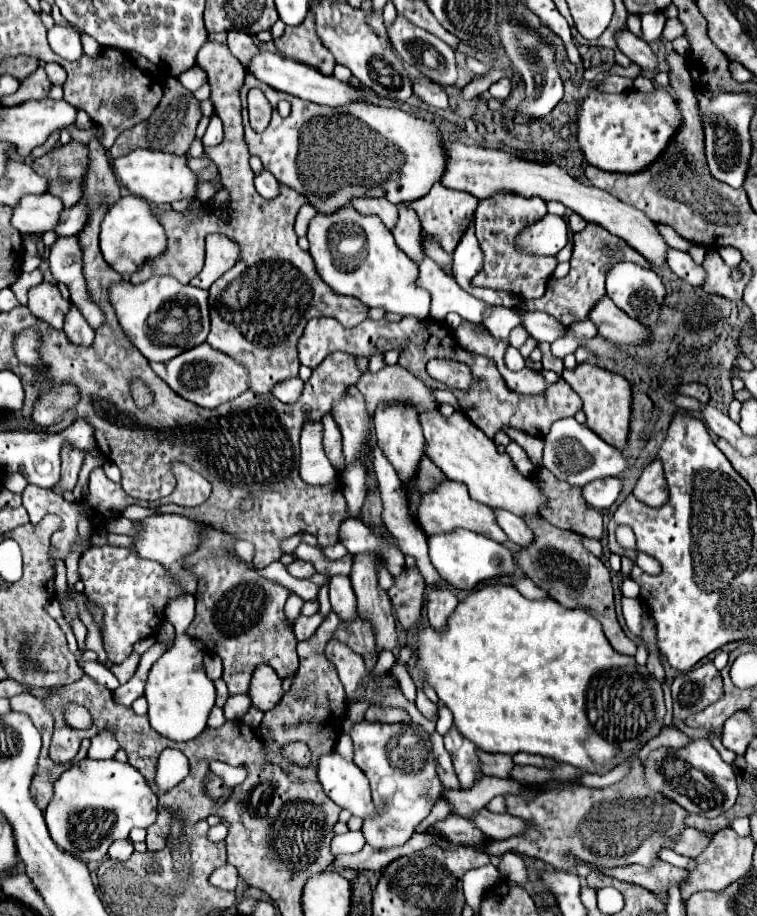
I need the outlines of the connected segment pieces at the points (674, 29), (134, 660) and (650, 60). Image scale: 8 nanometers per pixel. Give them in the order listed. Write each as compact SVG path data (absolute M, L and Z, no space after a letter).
M668 18L668 20L666 20L666 26L664 26L664 30L662 30L662 38L668 40L668 42L672 42L674 38L678 38L678 36L682 36L682 34L684 34L682 22L676 20L676 18Z
M132 652L132 656L128 656L122 664L112 666L110 670L112 670L112 674L120 680L120 684L126 684L126 682L134 676L134 672L136 672L136 668L138 668L138 662L140 662L140 656L138 656L136 652Z
M630 30L616 32L616 46L620 52L624 52L634 64L638 64L642 70L658 72L658 60L656 54L650 50L650 46L634 36Z

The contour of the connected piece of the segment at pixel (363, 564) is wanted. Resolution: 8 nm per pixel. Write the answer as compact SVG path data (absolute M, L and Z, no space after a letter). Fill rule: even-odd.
M356 554L350 572L350 582L358 598L358 616L372 624L376 636L376 652L396 648L396 624L392 616L392 604L386 590L378 588L376 578L378 554Z

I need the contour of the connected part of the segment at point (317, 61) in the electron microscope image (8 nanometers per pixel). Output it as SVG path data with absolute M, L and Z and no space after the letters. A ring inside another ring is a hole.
M311 10L304 24L286 26L286 32L274 40L274 44L282 56L308 64L326 76L332 74L336 62L332 62L330 50L324 48L324 44L318 40L318 34L314 32L314 14Z

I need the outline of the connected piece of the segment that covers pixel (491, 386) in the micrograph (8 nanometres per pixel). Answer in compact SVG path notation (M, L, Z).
M490 366L474 368L472 374L474 374L474 384L470 386L470 392L454 390L454 396L458 398L464 414L488 438L494 438L494 434L498 430L502 430L502 426L512 426L512 428L518 428L526 434L544 438L548 434L552 422L556 422L560 418L574 416L582 408L582 400L578 398L578 394L564 380L558 380L556 384L550 384L546 388L546 396L518 396L516 392L510 392L510 388L506 388L506 382L502 380L498 368L492 368L492 370L490 370Z

